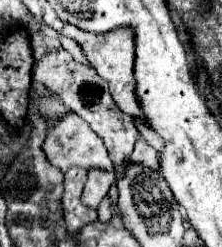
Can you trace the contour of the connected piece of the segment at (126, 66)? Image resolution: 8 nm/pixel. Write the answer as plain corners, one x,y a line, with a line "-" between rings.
66,23
62,27
62,35
68,35
72,37
82,49
84,49
84,55
88,57
90,65
96,69
96,73
108,81
108,87
110,87
110,93
116,101
116,105
128,113
130,117
134,119
142,119
146,125
148,125
148,119
140,107
140,101
138,101
138,95
136,95
136,79
134,79
134,31
130,27
124,27
124,29
112,29
108,33
86,33
70,23

